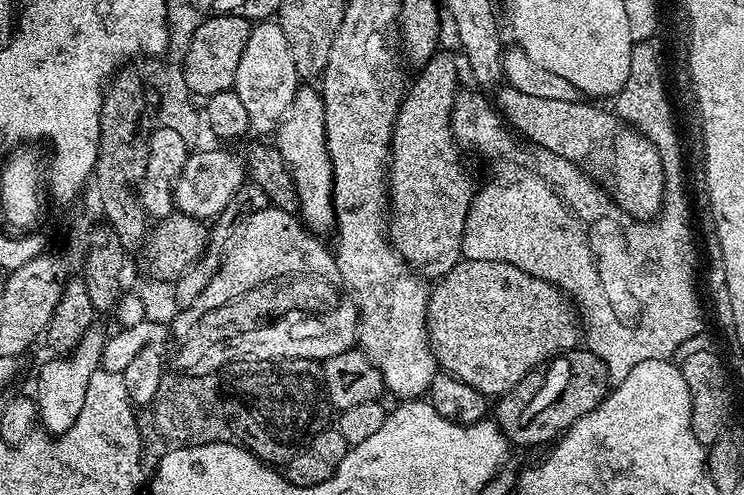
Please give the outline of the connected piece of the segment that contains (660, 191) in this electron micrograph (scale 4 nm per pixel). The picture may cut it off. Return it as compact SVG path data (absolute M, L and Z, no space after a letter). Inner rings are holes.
M511 86L500 90L500 116L521 137L524 135L529 145L553 151L584 167L597 177L617 206L632 218L651 221L659 216L664 201L664 167L660 155L641 132L625 124L615 111L595 108L592 105L595 103L583 99L562 102L558 98L522 94L522 90Z

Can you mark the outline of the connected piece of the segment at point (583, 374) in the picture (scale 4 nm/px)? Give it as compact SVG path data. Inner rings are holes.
M584 346L559 353L543 365L539 374L526 377L518 382L518 386L514 386L495 401L496 425L502 430L509 445L547 445L574 422L578 422L578 418L590 414L590 410L602 403L610 391L608 369L602 358L598 358Z

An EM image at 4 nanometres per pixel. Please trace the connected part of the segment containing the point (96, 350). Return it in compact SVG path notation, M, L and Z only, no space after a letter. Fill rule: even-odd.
M94 326L82 334L78 346L67 353L66 358L52 358L40 368L36 376L36 394L34 403L39 427L48 434L59 434L70 430L82 410L82 402L86 402L86 386L90 386L90 378L100 367L100 358L109 333L103 332L100 326Z

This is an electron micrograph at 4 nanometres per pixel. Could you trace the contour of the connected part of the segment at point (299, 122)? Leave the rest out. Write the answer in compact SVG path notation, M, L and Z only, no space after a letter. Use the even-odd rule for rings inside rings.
M297 87L288 113L274 133L274 146L282 154L290 178L294 178L298 216L312 234L331 233L336 226L332 205L332 163L326 150L324 100L315 87Z

